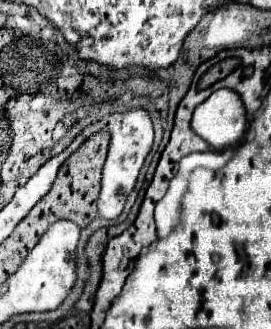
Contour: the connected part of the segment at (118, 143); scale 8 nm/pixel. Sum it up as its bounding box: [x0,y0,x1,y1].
[81,108,153,218]

